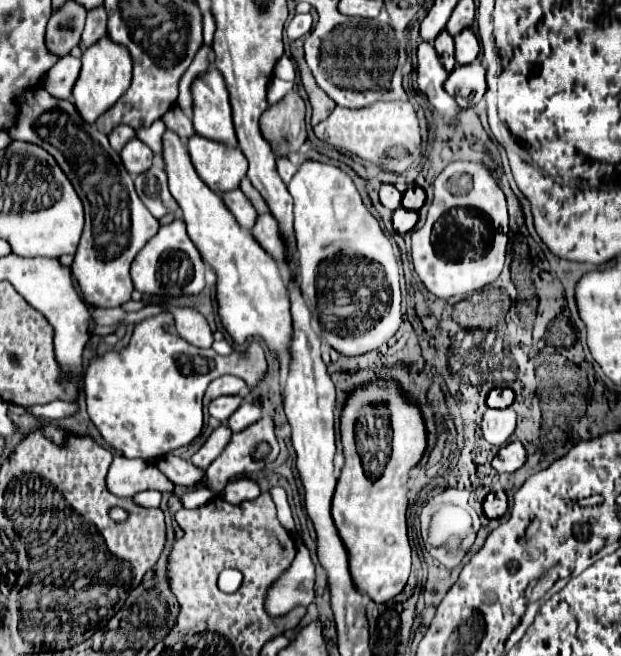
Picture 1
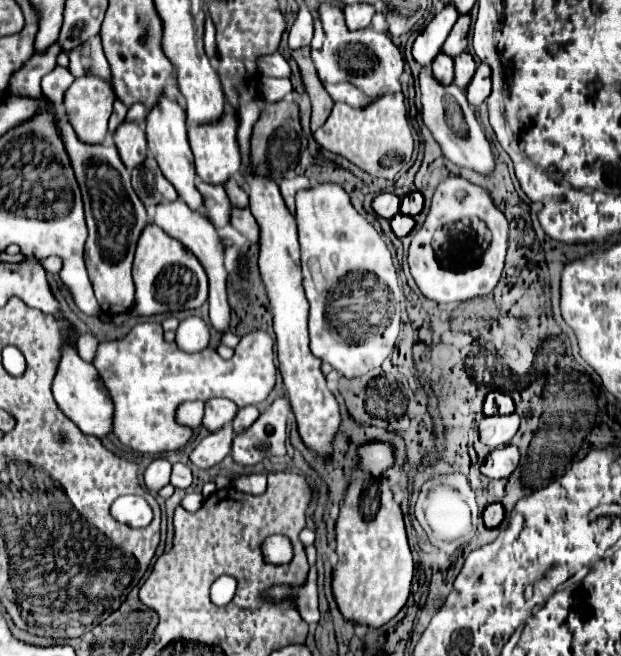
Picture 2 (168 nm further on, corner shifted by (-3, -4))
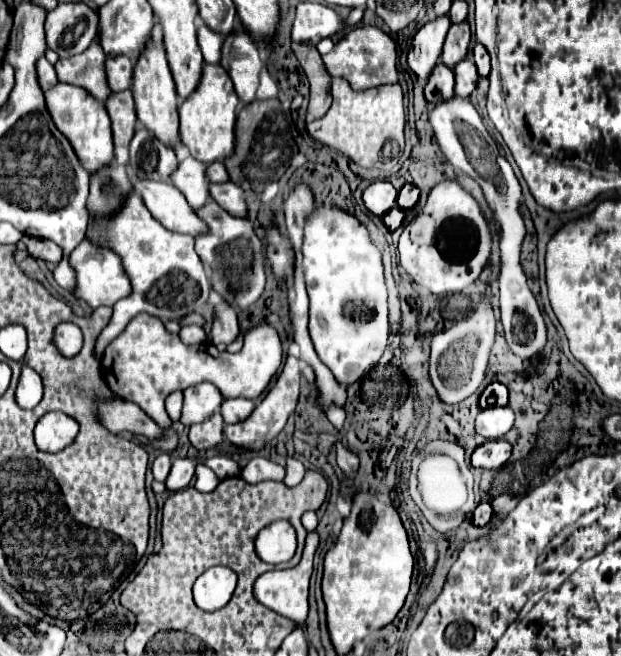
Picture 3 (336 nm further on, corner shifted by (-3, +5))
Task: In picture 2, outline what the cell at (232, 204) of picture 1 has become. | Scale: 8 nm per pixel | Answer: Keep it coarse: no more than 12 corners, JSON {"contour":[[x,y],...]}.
{"contour":[[203,184],[203,208],[215,228],[229,224],[231,202],[223,186]]}

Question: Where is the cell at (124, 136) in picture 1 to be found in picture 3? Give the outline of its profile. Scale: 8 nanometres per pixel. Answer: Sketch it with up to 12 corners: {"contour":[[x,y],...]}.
{"contour":[[97,39],[59,59],[59,81],[81,85],[95,99],[111,97],[105,53]]}

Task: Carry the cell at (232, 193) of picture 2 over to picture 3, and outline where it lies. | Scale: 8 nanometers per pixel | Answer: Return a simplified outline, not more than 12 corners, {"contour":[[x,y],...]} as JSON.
{"contour":[[223,163],[207,167],[211,183],[227,183],[229,175]]}

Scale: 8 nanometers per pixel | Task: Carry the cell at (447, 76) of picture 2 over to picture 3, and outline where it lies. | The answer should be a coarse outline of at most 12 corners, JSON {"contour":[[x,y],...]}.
{"contour":[[437,63],[425,85],[427,101],[449,99],[453,69]]}

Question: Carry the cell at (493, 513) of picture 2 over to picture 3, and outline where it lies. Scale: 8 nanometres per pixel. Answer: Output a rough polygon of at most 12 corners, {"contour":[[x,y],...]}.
{"contour":[[479,503],[473,511],[473,525],[483,527],[491,521],[493,507]]}

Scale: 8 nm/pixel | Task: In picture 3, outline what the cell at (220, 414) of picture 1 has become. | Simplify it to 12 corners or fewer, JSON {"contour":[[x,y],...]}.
{"contour":[[213,383],[187,387],[181,423],[203,423],[221,409]]}

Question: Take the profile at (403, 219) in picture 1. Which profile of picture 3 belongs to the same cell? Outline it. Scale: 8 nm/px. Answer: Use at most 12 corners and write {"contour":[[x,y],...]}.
{"contour":[[393,207],[383,215],[389,231],[395,231],[405,219],[405,211]]}

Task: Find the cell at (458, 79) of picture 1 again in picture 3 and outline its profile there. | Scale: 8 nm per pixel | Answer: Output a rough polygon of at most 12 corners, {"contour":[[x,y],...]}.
{"contour":[[483,47],[473,49],[481,77],[489,75],[489,55]]}

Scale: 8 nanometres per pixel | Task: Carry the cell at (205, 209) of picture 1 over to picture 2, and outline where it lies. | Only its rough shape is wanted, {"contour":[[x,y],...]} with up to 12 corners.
{"contour":[[165,92],[145,118],[159,168],[191,210],[195,188],[185,110]]}

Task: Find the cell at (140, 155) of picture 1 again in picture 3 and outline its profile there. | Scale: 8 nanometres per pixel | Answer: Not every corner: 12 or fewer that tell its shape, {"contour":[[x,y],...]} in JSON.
{"contour":[[133,91],[111,95],[105,103],[113,143],[129,145],[135,135]]}

